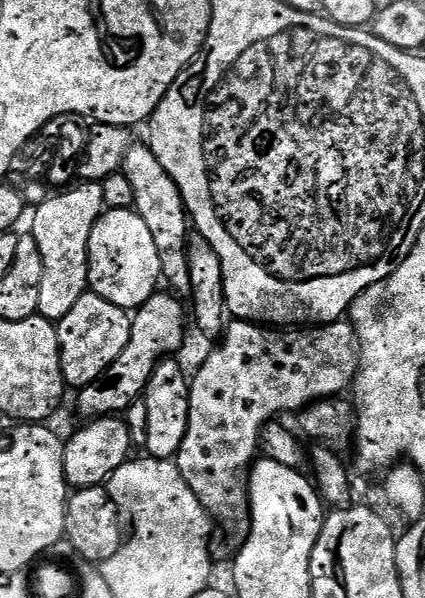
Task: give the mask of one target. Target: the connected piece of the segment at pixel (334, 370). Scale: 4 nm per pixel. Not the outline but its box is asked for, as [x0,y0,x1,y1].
[174,321,358,561]

